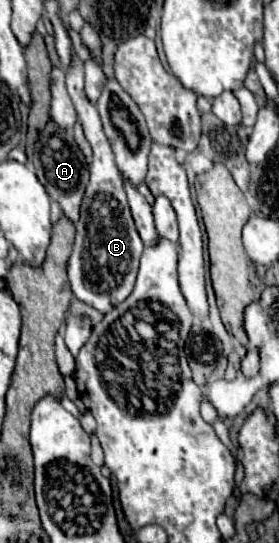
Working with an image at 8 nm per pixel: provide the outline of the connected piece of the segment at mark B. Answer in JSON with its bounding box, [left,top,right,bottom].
[66,55,144,313]

